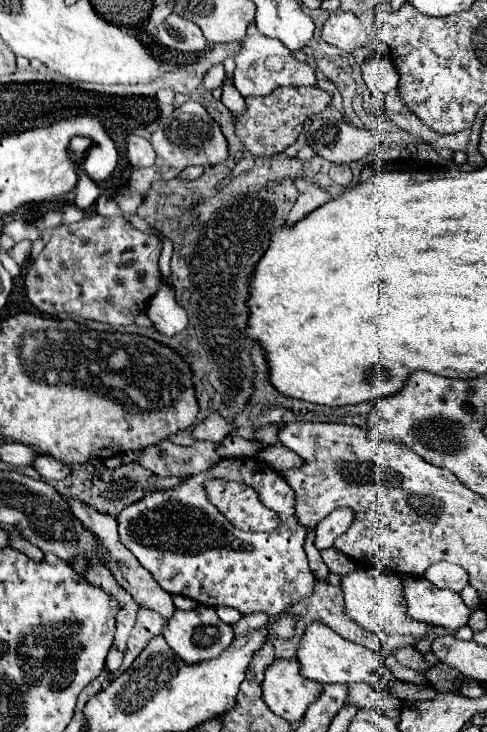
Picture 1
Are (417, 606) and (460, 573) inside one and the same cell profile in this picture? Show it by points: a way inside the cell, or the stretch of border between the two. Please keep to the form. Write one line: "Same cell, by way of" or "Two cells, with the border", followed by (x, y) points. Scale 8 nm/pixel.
Two cells, with the border (423, 577), (426, 578), (426, 580), (429, 580), (434, 586), (437, 586), (438, 588), (449, 588), (454, 592), (460, 593)

